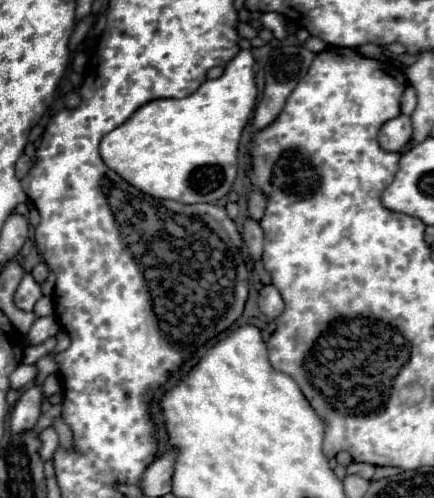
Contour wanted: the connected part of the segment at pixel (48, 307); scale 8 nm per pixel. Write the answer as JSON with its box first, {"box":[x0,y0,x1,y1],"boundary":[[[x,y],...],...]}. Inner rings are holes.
{"box":[34,296,54,318],"boundary":[[[43,296],[34,307],[36,318],[48,316],[54,313],[54,303],[51,296]]]}

